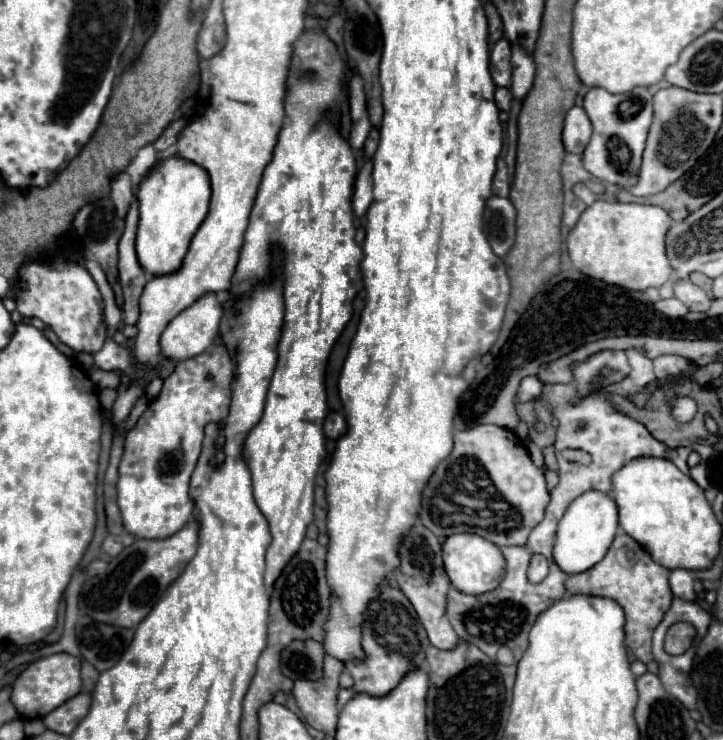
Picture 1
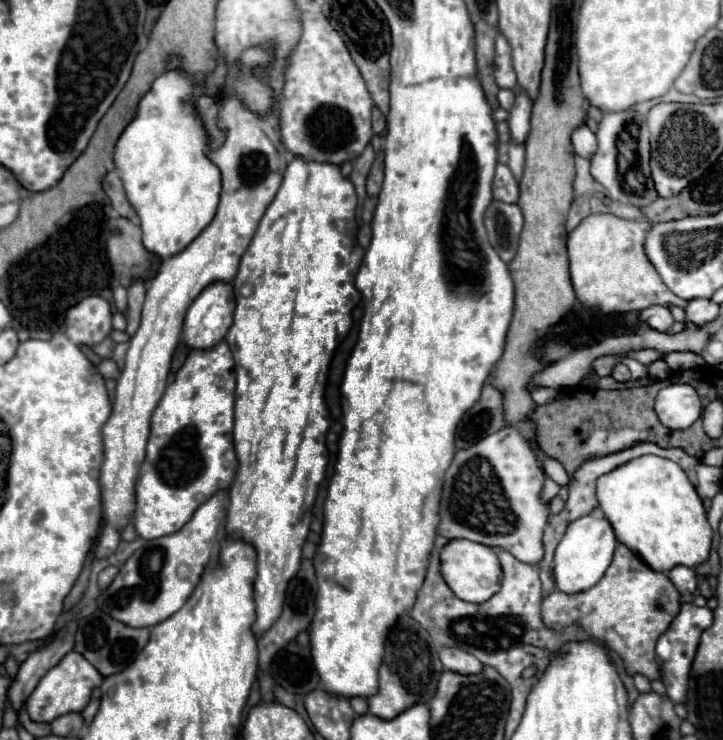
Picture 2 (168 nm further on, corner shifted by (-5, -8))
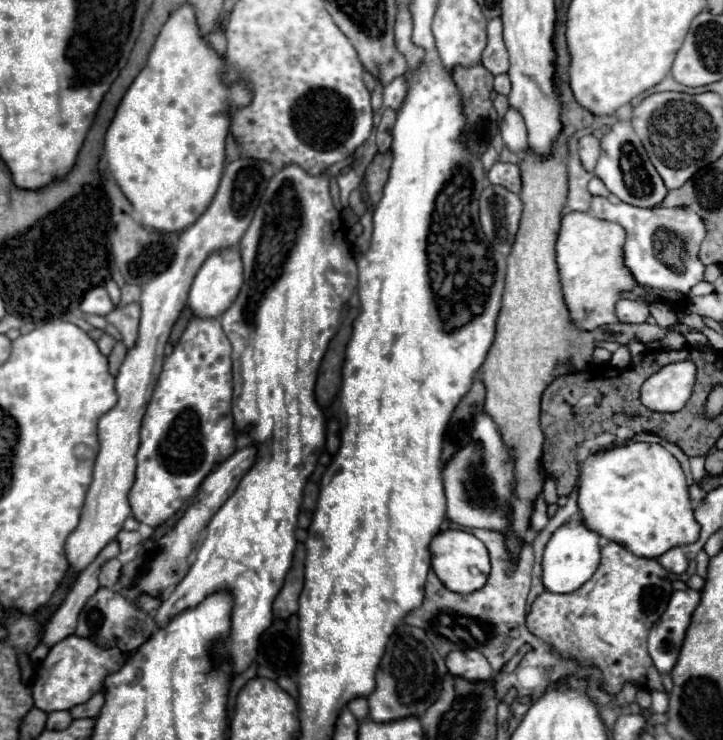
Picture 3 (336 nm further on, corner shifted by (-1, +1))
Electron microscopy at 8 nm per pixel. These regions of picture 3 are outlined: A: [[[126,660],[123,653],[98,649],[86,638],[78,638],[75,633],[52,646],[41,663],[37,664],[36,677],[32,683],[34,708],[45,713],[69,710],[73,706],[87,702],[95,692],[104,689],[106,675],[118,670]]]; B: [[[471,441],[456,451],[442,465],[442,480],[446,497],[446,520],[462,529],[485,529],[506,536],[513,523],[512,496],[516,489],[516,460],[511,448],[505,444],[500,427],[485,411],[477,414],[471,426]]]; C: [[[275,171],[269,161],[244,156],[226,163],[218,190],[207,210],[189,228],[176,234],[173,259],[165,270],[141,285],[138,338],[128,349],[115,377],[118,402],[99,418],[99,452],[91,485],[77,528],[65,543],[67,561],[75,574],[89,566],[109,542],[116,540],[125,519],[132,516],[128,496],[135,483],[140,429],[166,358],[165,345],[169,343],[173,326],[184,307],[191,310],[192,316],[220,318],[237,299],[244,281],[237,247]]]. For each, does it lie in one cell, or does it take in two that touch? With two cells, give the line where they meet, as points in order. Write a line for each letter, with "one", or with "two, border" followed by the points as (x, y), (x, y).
A: one
B: one
C: two, border (236, 248), (231, 246), (213, 252), (202, 262), (188, 289), (185, 301), (186, 306)

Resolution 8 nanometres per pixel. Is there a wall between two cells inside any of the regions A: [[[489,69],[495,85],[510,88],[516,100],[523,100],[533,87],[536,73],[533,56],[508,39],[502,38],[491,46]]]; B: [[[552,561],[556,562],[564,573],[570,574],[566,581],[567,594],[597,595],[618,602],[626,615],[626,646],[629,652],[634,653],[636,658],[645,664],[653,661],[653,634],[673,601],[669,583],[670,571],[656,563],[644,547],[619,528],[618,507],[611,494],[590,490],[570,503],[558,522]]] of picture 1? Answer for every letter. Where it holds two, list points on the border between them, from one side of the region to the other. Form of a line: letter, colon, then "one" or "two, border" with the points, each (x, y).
A: two, border (511, 44), (511, 66), (510, 87)
B: two, border (620, 529), (614, 535), (600, 560), (586, 570), (570, 574)

